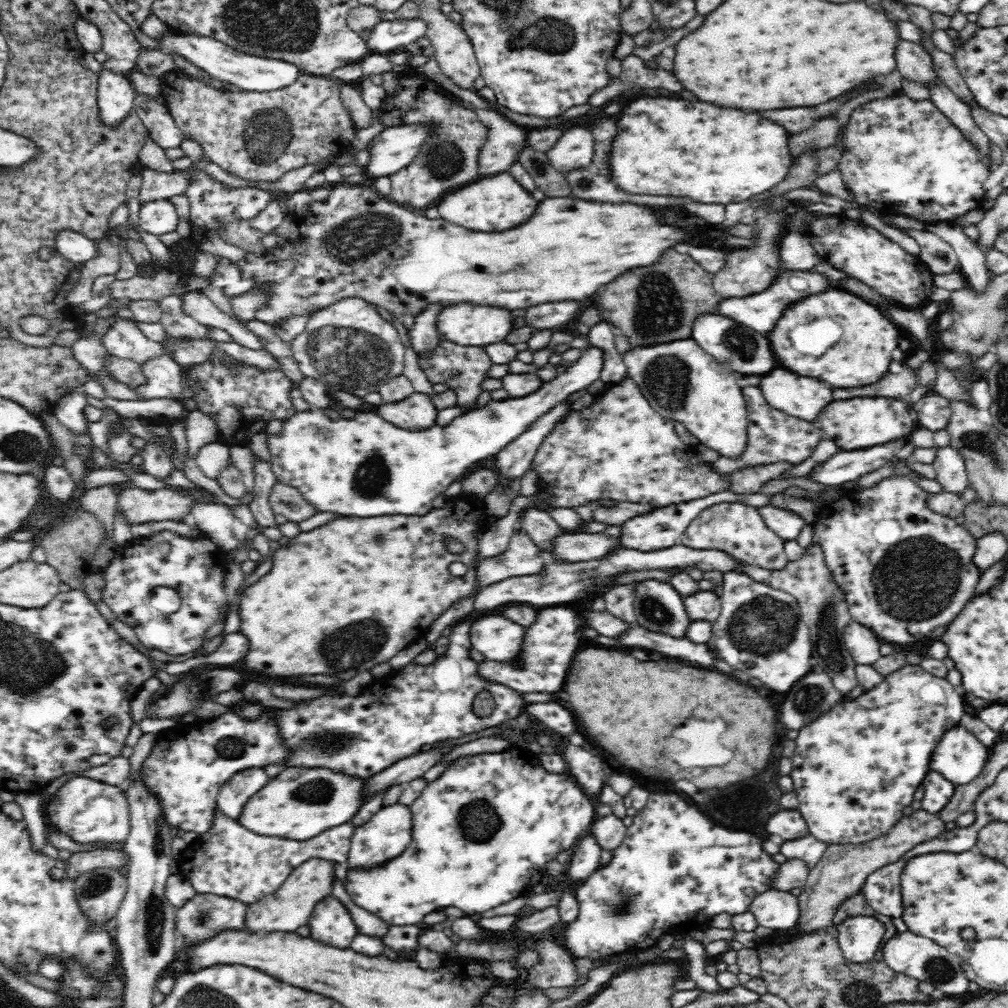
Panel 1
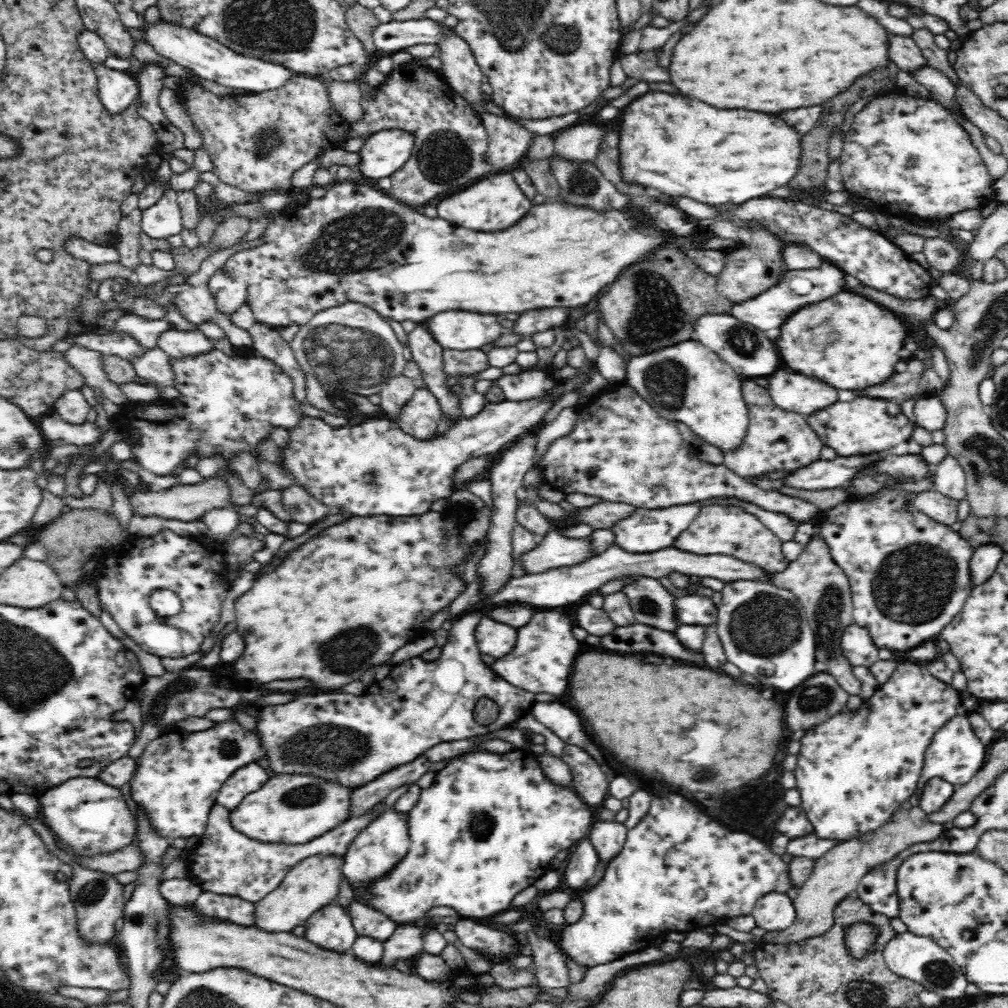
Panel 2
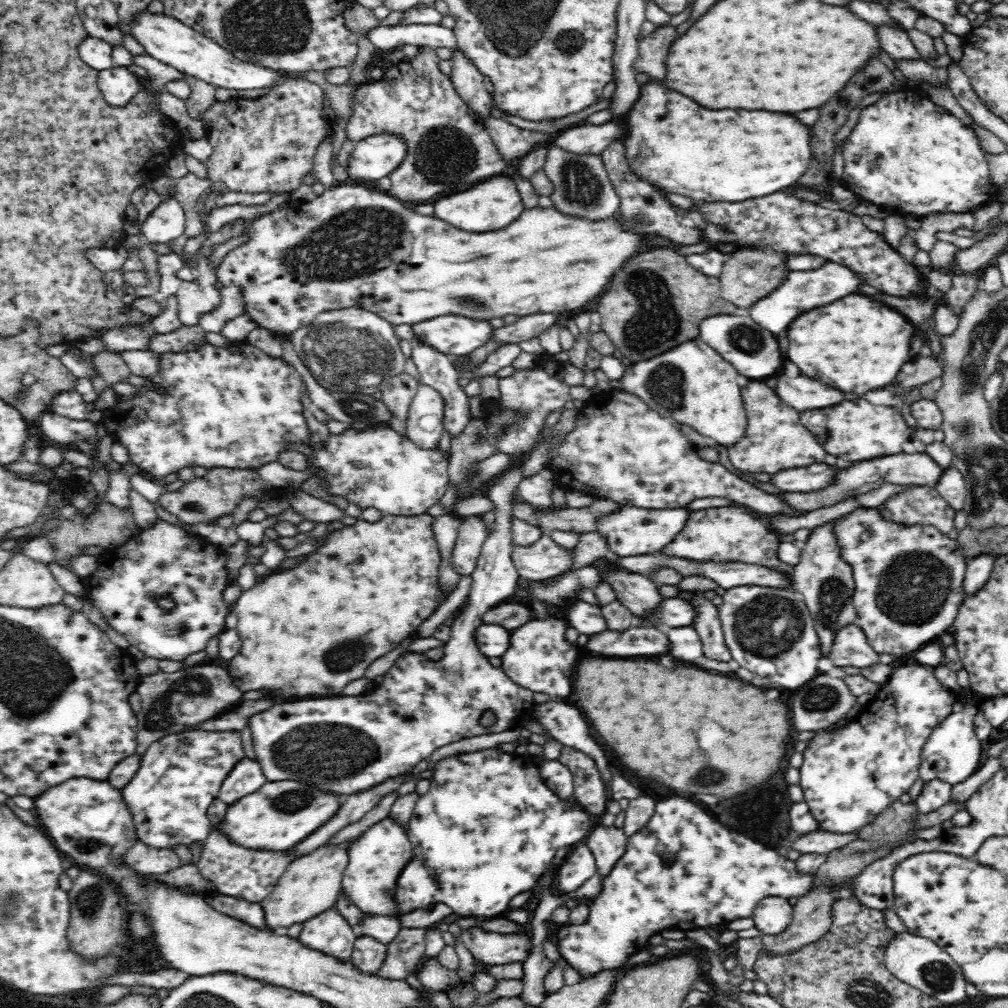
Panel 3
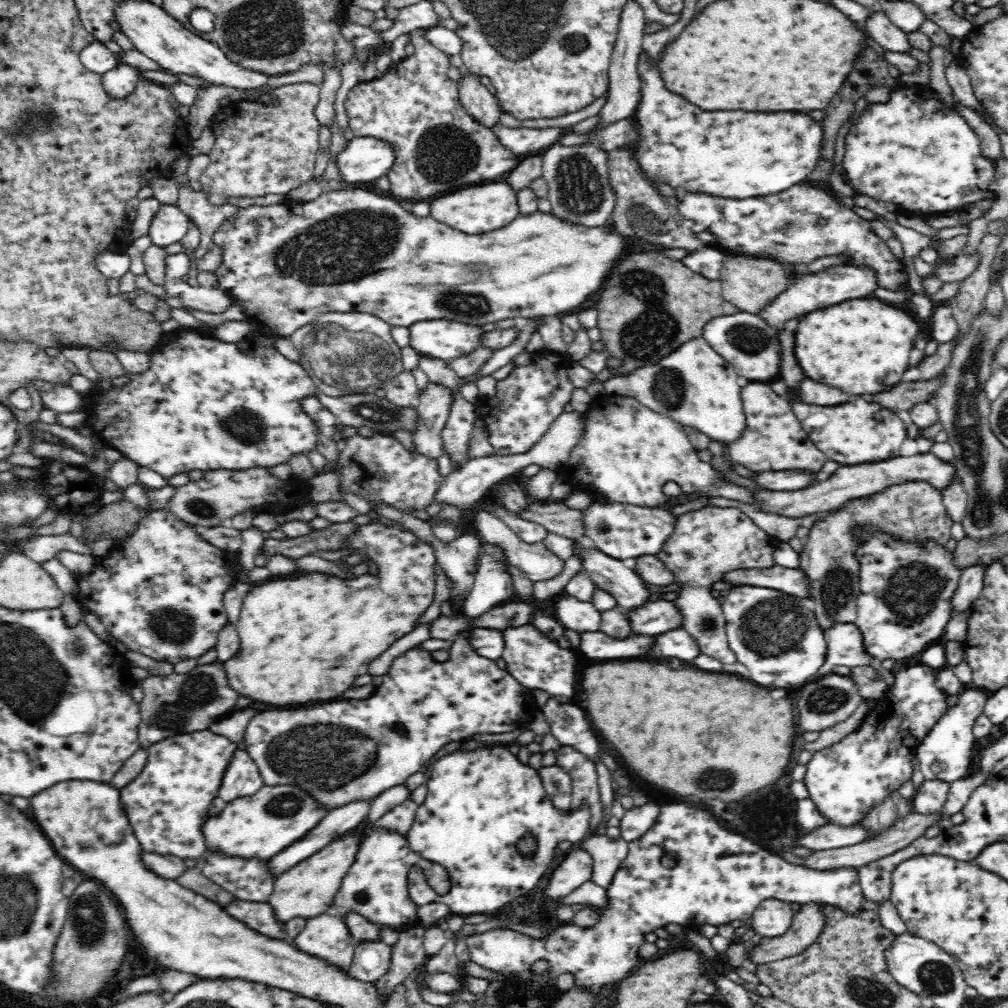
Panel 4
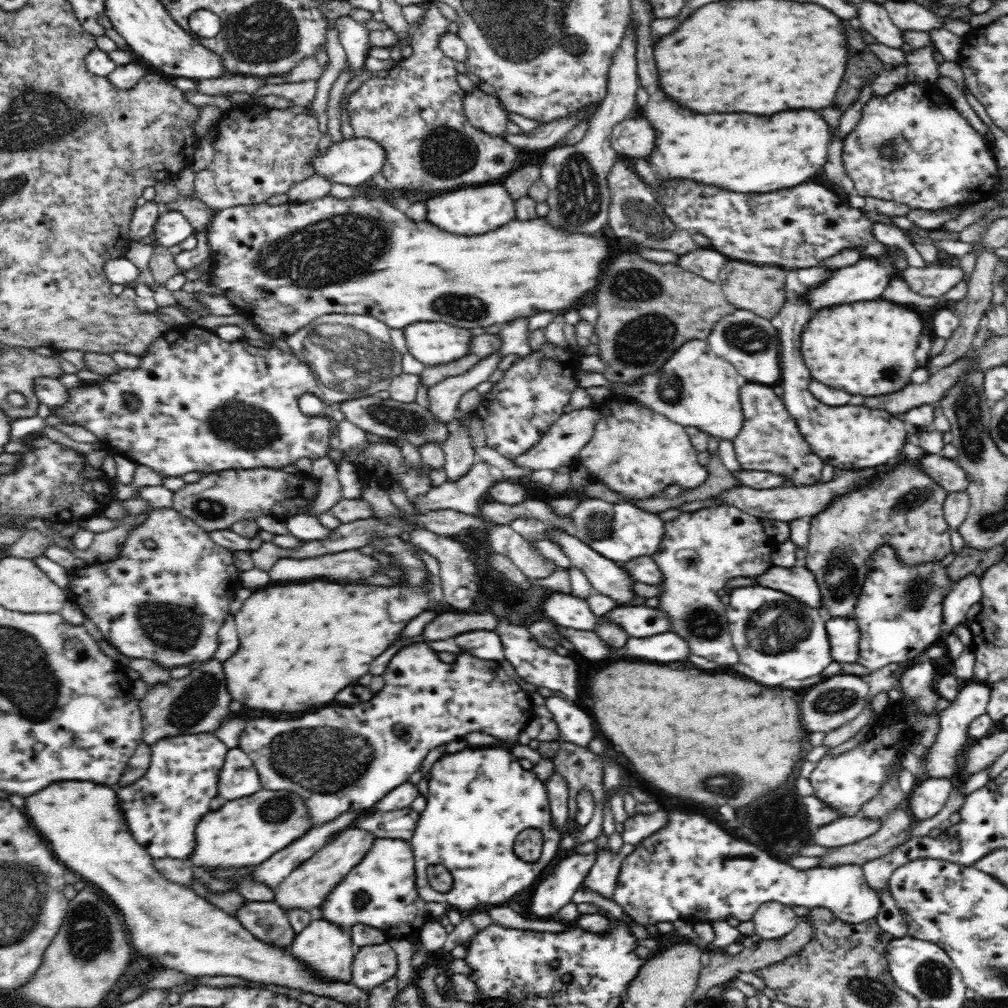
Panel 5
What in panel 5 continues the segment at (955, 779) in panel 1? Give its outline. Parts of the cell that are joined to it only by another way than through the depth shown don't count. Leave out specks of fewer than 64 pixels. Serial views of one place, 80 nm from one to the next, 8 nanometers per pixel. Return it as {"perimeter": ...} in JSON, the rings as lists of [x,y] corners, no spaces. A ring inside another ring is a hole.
{"perimeter":[[[978,680],[963,682],[960,693],[950,703],[950,705],[940,712],[940,730],[936,737],[936,742],[927,748],[925,757],[922,759],[925,777],[947,778],[955,780],[960,771],[960,754],[962,748],[973,738],[968,736],[968,724],[977,716],[987,712],[987,704],[991,697],[990,685],[986,685]]]}

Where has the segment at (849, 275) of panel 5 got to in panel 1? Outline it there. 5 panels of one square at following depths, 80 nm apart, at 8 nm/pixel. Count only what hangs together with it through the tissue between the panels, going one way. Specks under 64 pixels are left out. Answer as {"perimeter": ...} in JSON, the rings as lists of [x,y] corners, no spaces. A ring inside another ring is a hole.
{"perimeter":[[[784,270],[784,274],[780,274],[778,280],[770,288],[766,288],[766,292],[742,298],[724,299],[715,312],[736,320],[740,324],[746,324],[746,326],[750,326],[750,328],[754,328],[758,332],[770,332],[790,304],[794,304],[798,300],[804,300],[804,298],[808,298],[812,294],[826,292],[831,286],[831,281],[828,275],[818,271]]]}

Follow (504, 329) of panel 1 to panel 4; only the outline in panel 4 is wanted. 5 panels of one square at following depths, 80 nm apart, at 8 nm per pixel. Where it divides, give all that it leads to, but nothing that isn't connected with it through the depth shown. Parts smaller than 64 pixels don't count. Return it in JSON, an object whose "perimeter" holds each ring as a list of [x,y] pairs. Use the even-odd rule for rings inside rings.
{"perimeter":[[[444,319],[420,321],[408,327],[409,345],[418,356],[436,357],[448,362],[466,356],[480,347],[480,334],[483,333],[480,327]]]}

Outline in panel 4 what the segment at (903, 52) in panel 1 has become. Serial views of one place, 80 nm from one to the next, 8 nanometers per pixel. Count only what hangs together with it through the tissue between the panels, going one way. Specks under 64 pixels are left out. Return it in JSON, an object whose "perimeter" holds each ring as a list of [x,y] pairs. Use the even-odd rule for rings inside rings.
{"perimeter":[[[872,8],[862,26],[866,26],[868,34],[885,50],[907,53],[911,48],[908,35],[892,23],[883,10]]]}

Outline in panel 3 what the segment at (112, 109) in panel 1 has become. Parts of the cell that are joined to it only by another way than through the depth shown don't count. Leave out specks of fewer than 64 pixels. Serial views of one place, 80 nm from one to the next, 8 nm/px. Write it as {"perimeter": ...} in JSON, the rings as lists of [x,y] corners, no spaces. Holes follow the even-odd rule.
{"perimeter":[[[124,66],[102,70],[98,82],[106,102],[114,107],[126,104],[140,86],[140,78]]]}

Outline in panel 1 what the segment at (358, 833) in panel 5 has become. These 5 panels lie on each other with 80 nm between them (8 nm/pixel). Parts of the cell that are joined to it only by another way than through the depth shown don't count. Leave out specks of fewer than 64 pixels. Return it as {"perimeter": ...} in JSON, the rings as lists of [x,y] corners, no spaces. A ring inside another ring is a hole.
{"perimeter":[[[310,858],[293,868],[284,884],[269,894],[258,903],[249,905],[246,914],[246,928],[250,932],[295,932],[302,926],[308,925],[310,916],[313,916],[315,908],[328,898],[334,897],[335,863],[322,858]]]}

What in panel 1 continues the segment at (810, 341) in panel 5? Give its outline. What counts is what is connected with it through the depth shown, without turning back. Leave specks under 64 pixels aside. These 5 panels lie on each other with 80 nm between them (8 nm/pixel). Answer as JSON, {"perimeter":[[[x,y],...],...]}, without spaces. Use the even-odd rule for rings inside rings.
{"perimeter":[[[838,288],[792,304],[781,314],[779,320],[778,326],[770,334],[770,342],[772,342],[772,348],[778,356],[778,360],[782,362],[782,366],[786,366],[792,372],[798,372],[800,376],[804,376],[804,374],[816,376],[836,388],[858,388],[858,386],[866,386],[866,384],[876,384],[888,372],[888,366],[892,362],[892,350],[898,348],[898,336],[900,336],[898,328],[892,326],[880,314],[880,310],[862,302],[862,298],[854,296],[854,293],[840,292]],[[818,320],[834,320],[842,328],[838,342],[834,342],[830,348],[826,348],[820,356],[812,354],[812,352],[810,354],[804,352],[806,350],[806,346],[804,346],[806,332],[798,334],[798,332],[802,332],[804,326],[808,326],[812,322],[816,324]]]}

